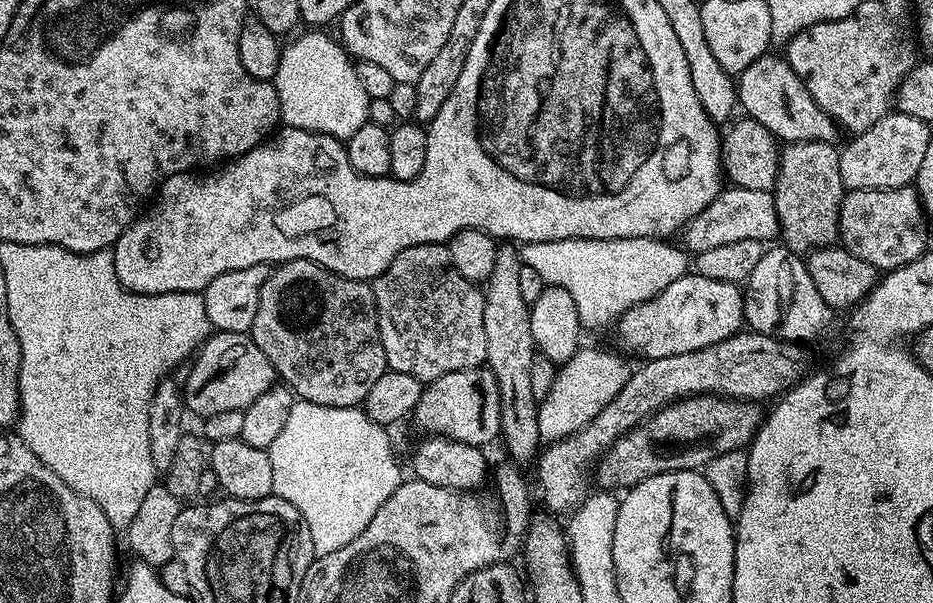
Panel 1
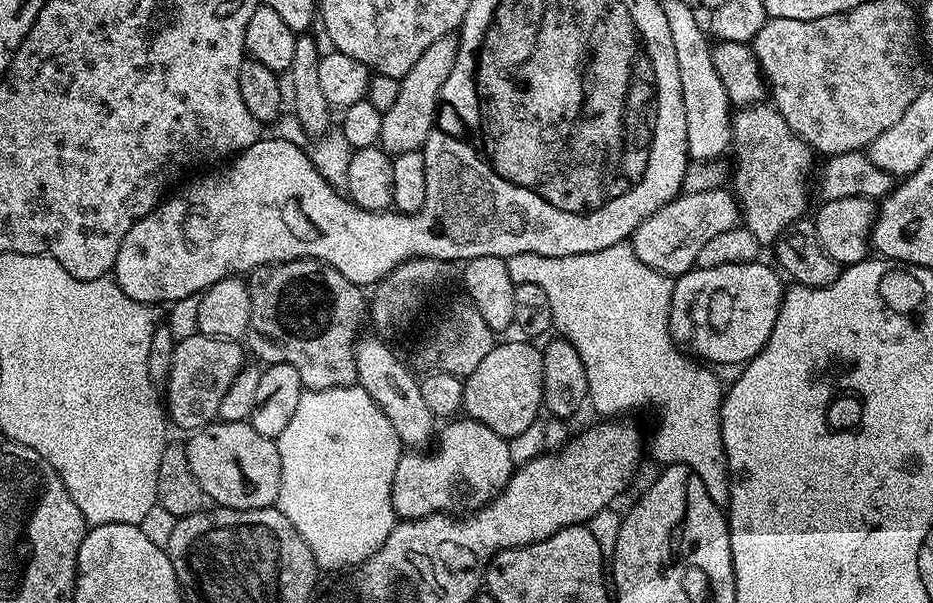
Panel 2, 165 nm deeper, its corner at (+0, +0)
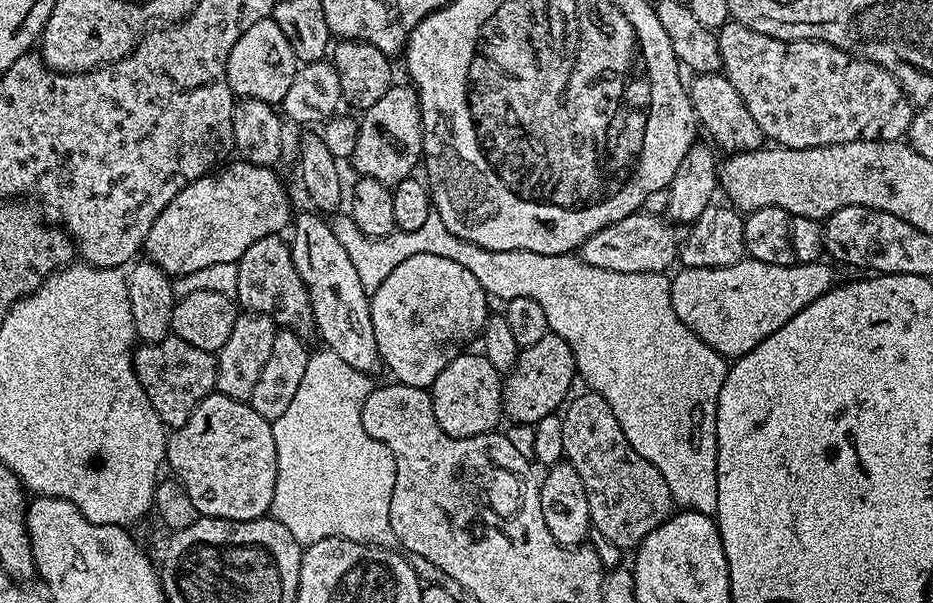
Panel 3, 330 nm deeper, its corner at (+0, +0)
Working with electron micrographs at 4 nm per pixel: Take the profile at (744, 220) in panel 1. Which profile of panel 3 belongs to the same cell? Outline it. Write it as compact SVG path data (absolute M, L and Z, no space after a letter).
M641 210L598 230L582 245L582 259L590 266L615 272L659 272L667 273L668 267L678 260L682 243L681 233L676 233L667 219L659 220L656 216L647 216Z

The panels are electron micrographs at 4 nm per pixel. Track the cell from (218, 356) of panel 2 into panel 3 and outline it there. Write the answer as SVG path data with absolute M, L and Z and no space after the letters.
M171 334L156 344L141 343L135 349L132 364L136 368L138 382L142 382L142 390L146 390L146 398L150 398L150 406L154 406L158 418L168 430L182 427L186 418L194 414L198 402L216 391L216 356L206 350L198 350L198 346L190 346L190 342L182 342L182 338Z

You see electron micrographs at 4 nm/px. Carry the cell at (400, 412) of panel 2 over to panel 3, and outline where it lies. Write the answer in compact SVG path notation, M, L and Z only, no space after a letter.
M312 210L307 211L300 212L297 216L295 213L294 219L291 221L290 247L294 258L294 270L298 270L302 282L310 294L315 335L317 337L320 335L324 339L323 347L329 352L338 354L338 358L342 358L342 362L346 362L346 366L354 366L354 370L359 372L375 374L376 371L381 371L382 361L378 354L378 342L374 342L370 294L362 286L362 281L358 279L358 273L354 271L346 249L338 243L338 237L334 235L331 223L323 215Z

